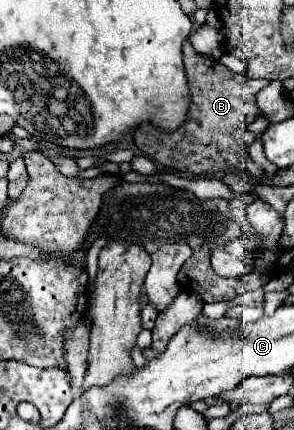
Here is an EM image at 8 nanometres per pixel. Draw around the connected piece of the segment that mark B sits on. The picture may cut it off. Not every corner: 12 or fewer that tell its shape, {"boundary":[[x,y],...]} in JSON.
{"boundary":[[184,42],[192,92],[172,134],[134,132],[146,156],[192,176],[242,168],[238,124],[270,82]]}

